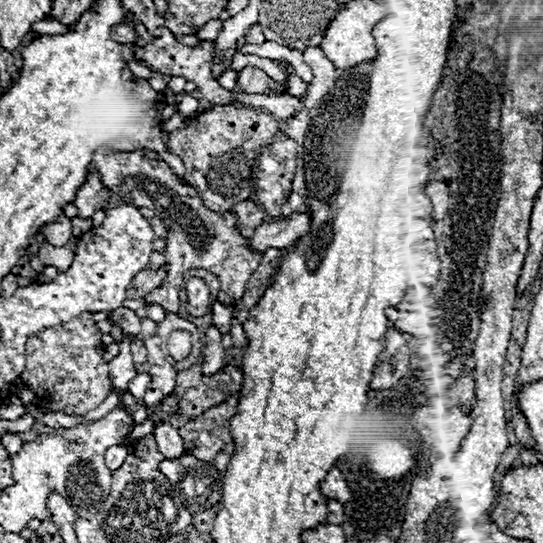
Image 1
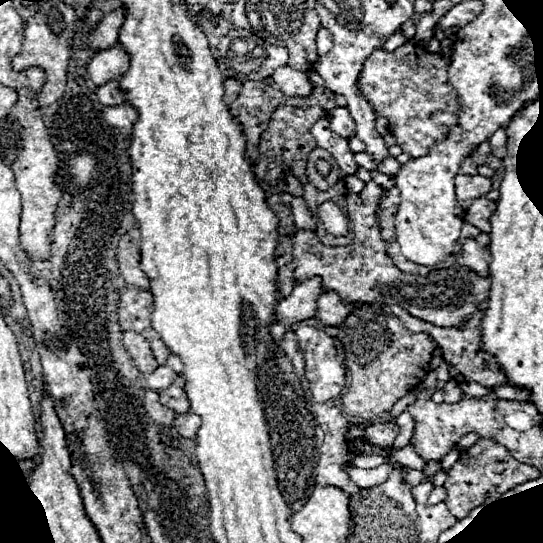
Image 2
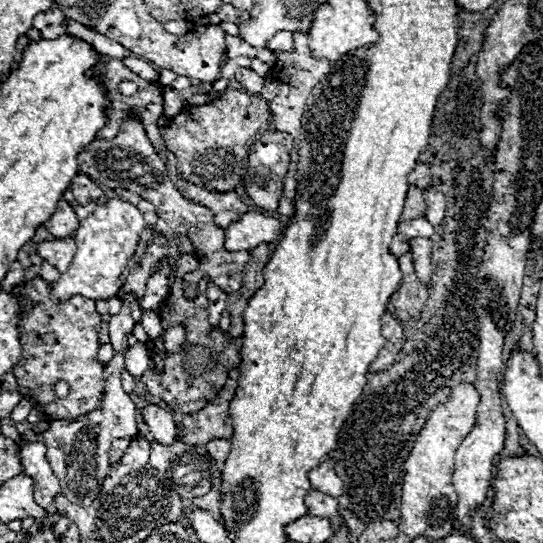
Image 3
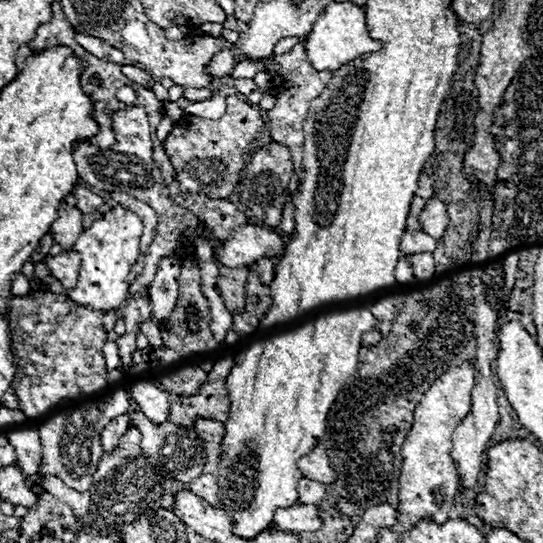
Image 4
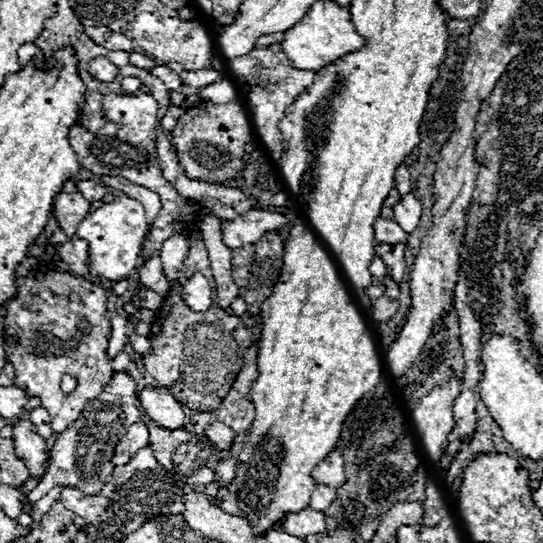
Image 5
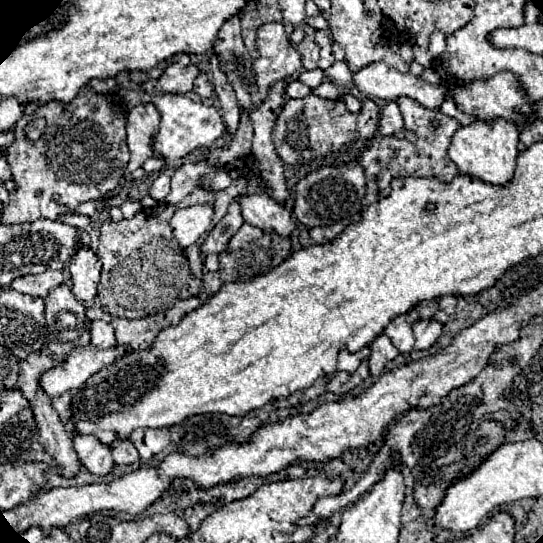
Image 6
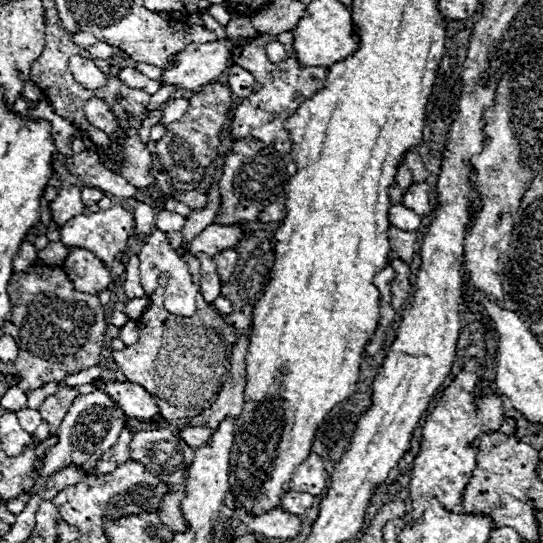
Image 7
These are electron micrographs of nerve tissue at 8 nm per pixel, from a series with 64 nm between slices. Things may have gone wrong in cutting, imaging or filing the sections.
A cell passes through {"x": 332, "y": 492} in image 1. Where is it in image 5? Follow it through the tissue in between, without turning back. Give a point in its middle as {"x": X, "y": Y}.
{"x": 332, "y": 473}

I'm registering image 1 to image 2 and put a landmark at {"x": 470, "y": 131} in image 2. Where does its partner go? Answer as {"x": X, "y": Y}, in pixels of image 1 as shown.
{"x": 31, "y": 308}

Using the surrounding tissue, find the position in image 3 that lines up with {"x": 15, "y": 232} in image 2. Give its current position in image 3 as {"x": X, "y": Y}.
{"x": 478, "y": 429}

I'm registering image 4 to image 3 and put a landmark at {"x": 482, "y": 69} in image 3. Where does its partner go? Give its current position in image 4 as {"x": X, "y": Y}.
{"x": 485, "y": 79}

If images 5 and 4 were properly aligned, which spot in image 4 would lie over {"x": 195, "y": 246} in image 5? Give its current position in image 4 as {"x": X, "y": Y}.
{"x": 187, "y": 264}

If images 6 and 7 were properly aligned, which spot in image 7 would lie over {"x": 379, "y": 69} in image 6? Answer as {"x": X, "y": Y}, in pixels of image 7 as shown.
{"x": 197, "y": 55}

